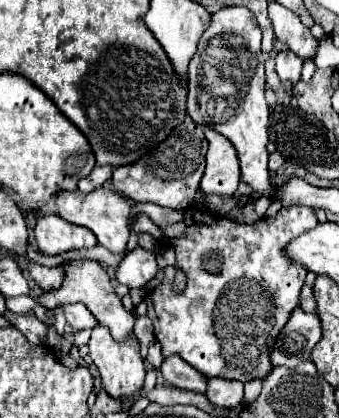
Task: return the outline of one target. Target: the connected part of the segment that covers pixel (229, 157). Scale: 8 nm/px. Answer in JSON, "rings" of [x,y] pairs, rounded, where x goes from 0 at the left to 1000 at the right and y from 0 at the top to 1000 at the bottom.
{"rings":[[[617,304],[605,309],[605,328],[617,337],[611,404],[599,414],[587,457],[611,467],[687,471],[711,428],[711,404],[705,404],[693,352],[681,347],[676,333],[664,333],[652,318]]]}

